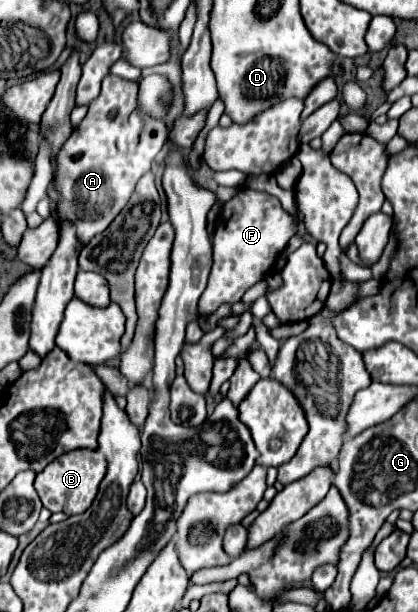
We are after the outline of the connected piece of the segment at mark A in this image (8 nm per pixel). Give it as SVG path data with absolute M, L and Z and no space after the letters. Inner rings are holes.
M108 74L102 80L102 90L98 100L90 104L88 114L78 128L72 130L70 138L56 152L56 186L60 186L60 216L72 220L76 226L76 238L82 248L100 232L104 232L118 212L128 204L136 182L142 174L150 170L152 160L166 144L166 128L152 116L142 120L142 132L136 146L120 152L116 146L118 132L122 124L128 122L128 116L138 112L138 84L124 80L120 76Z

